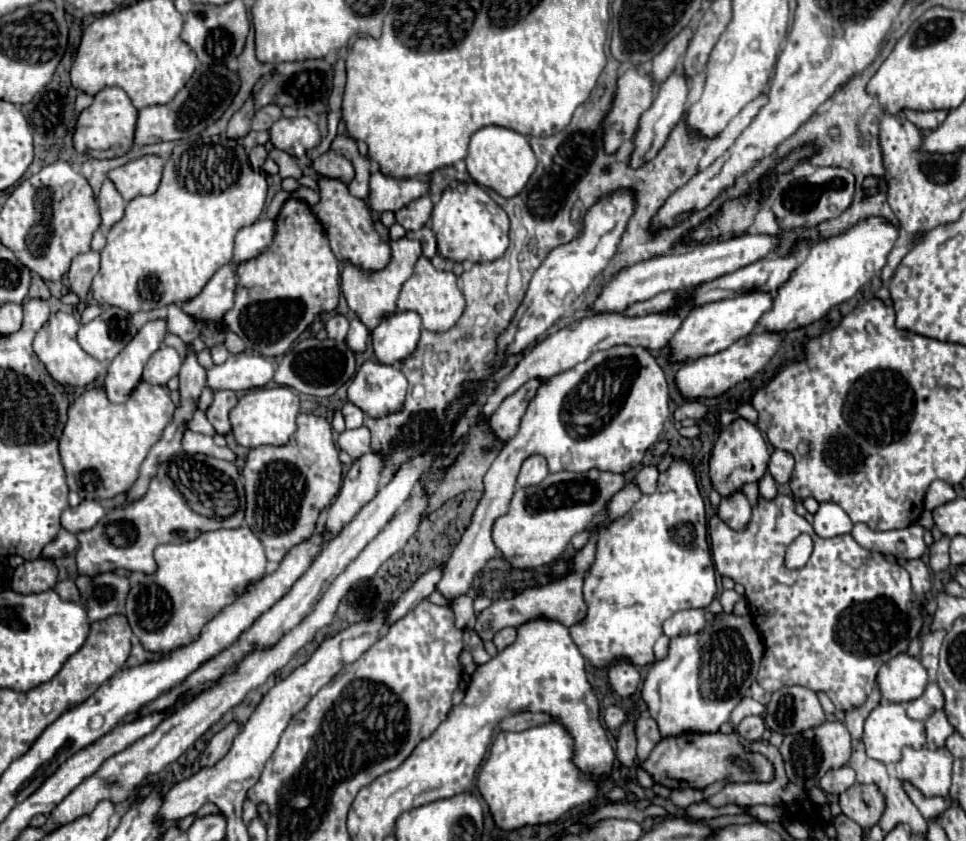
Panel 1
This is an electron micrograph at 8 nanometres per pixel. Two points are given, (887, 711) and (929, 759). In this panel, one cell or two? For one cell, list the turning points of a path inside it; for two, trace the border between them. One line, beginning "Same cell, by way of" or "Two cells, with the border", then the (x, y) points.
Two cells, with the border (896, 762), (900, 761), (900, 758), (902, 757), (902, 750), (905, 747), (914, 748), (914, 750), (919, 750), (925, 747)

